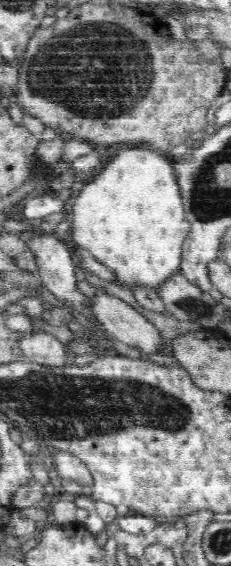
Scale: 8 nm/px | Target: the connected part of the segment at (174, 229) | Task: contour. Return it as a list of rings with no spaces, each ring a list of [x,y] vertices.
[[[142,144],[118,146],[101,172],[79,191],[71,216],[73,240],[80,249],[89,251],[97,261],[113,272],[115,283],[147,285],[157,289],[165,279],[171,277],[173,271],[180,271],[182,248],[190,231],[190,223],[186,220],[181,190],[173,177],[171,158],[167,154],[150,150]]]

